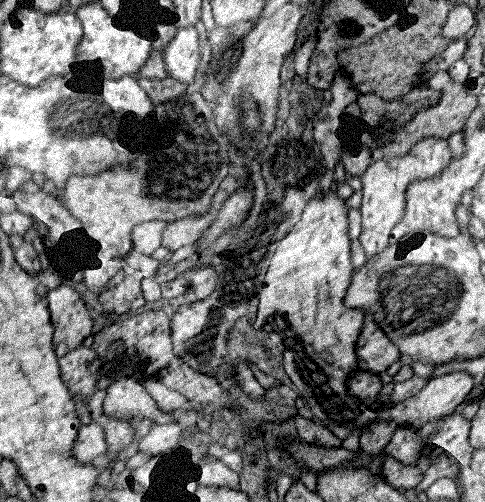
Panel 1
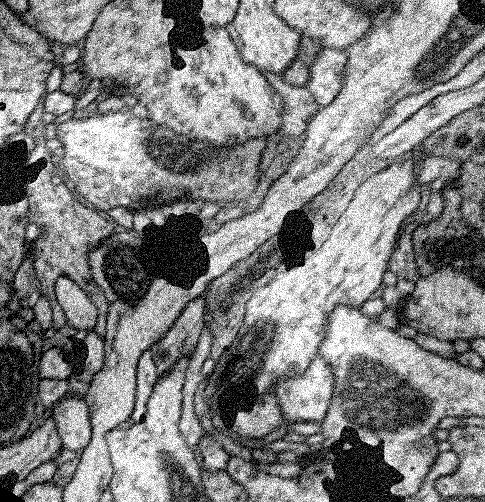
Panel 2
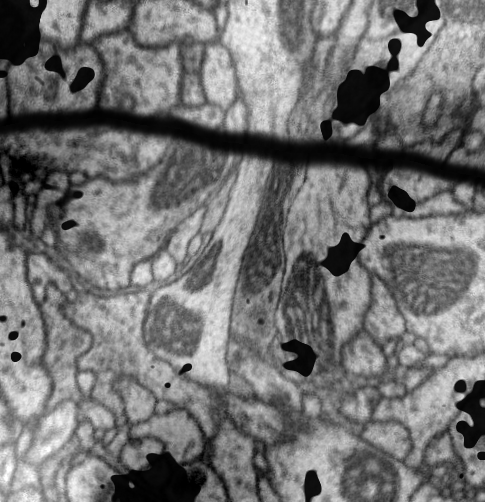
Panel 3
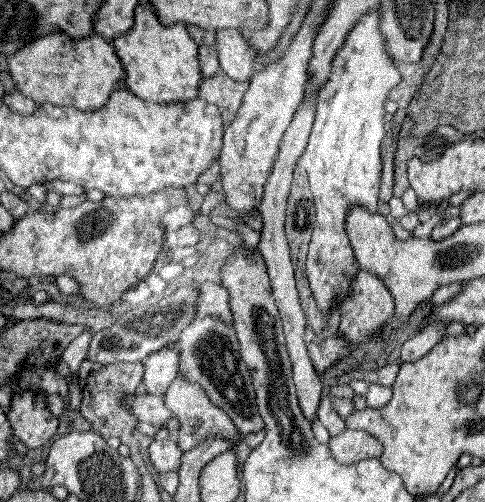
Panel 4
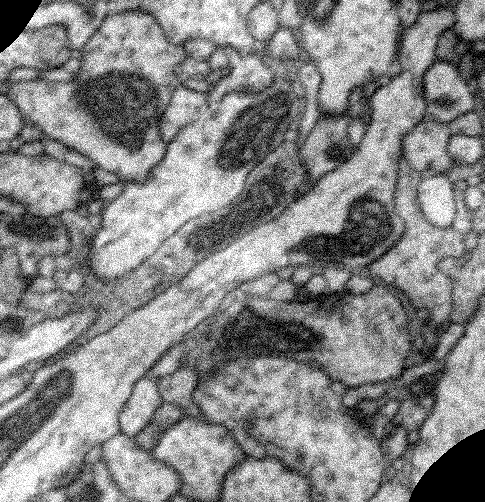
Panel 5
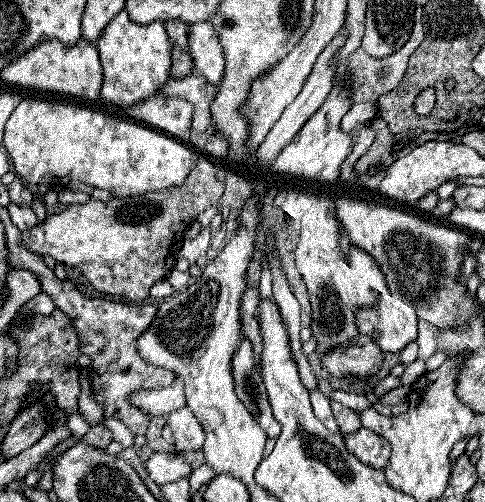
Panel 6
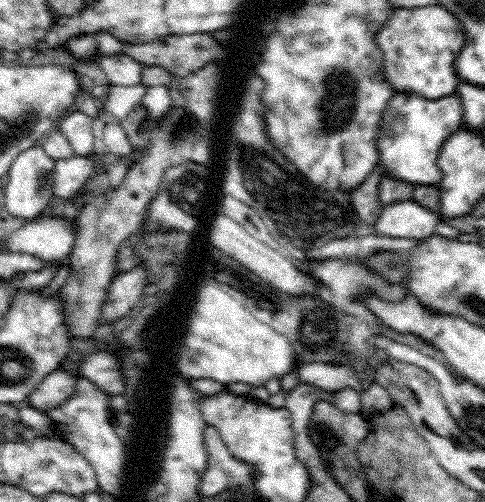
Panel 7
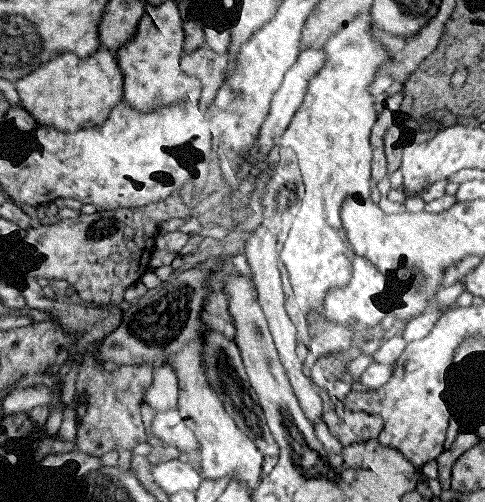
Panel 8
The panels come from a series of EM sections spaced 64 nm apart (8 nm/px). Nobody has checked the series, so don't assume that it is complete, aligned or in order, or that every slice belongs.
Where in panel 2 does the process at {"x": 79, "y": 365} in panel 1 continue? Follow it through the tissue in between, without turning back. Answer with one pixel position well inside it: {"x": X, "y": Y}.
{"x": 5, "y": 234}

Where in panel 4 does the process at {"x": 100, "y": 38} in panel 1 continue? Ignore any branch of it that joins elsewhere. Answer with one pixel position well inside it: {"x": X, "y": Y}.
{"x": 161, "y": 63}

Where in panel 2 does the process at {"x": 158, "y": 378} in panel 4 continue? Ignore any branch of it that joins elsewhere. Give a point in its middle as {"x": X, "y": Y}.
{"x": 80, "y": 311}

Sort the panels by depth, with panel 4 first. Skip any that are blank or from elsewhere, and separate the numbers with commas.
4, 8, 6, 2, 5, 3, 7, 1

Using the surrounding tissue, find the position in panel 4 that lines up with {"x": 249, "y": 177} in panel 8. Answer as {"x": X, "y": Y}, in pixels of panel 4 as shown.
{"x": 269, "y": 195}

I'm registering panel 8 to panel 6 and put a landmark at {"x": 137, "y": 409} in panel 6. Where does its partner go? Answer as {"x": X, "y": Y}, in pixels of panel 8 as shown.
{"x": 125, "y": 415}

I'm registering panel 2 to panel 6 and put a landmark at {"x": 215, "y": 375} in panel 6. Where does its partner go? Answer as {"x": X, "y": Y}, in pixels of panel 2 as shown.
{"x": 133, "y": 328}

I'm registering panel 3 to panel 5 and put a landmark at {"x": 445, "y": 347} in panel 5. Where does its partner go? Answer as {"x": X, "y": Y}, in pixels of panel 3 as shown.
{"x": 33, "y": 276}

